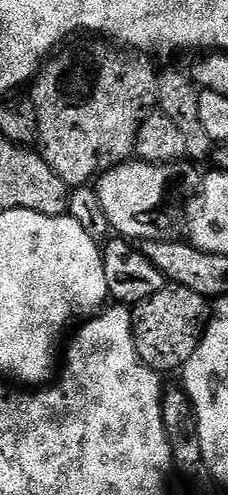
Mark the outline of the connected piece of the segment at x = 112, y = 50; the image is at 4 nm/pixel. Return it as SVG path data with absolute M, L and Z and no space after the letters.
M102 39L95 41L98 41L95 45L70 43L55 52L39 69L28 89L29 100L36 107L40 152L48 167L52 167L67 187L89 186L112 167L131 160L134 157L134 140L144 119L158 109L158 73L146 62L149 60L117 44Z

